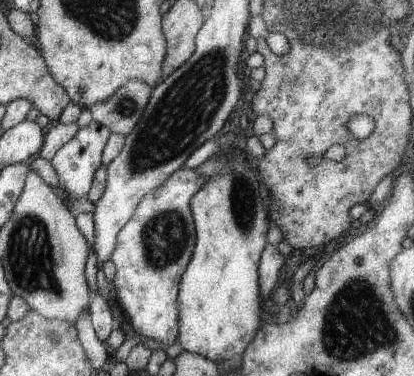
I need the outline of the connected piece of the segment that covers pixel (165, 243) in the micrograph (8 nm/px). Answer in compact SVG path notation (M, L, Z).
M178 168L155 190L138 202L132 217L116 234L109 260L115 265L113 290L124 319L140 337L169 346L175 341L179 324L178 284L195 244L195 227L189 199L208 177L194 168Z

